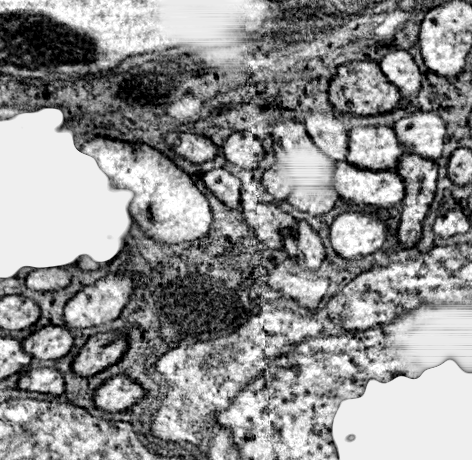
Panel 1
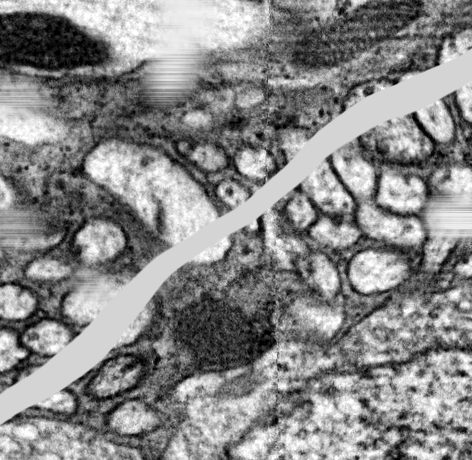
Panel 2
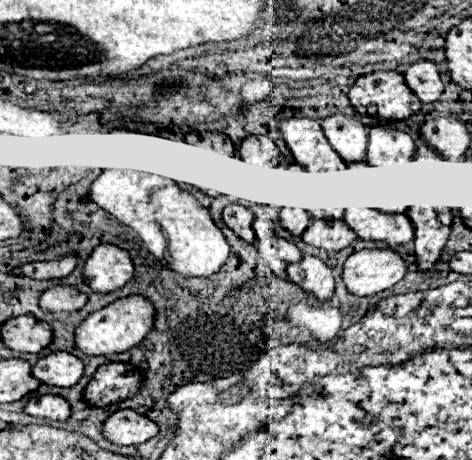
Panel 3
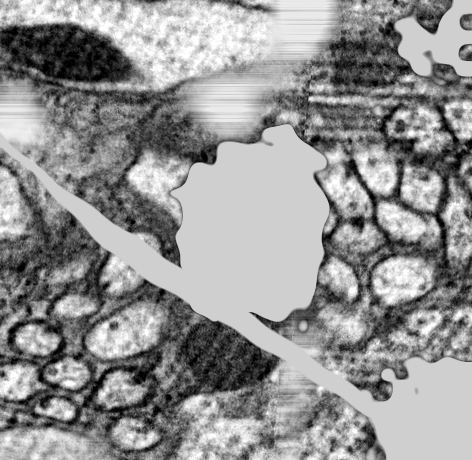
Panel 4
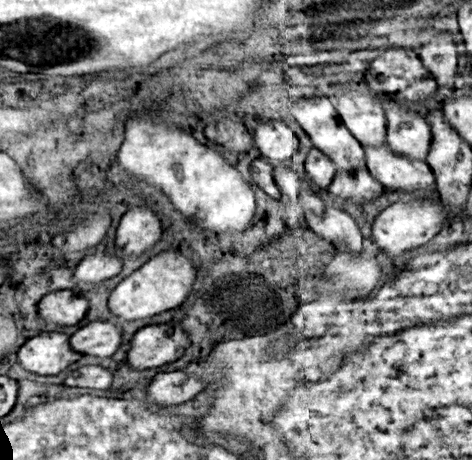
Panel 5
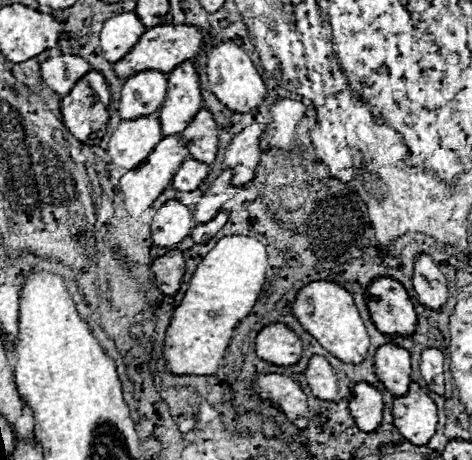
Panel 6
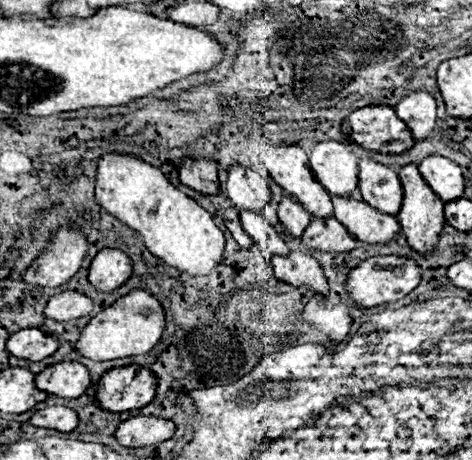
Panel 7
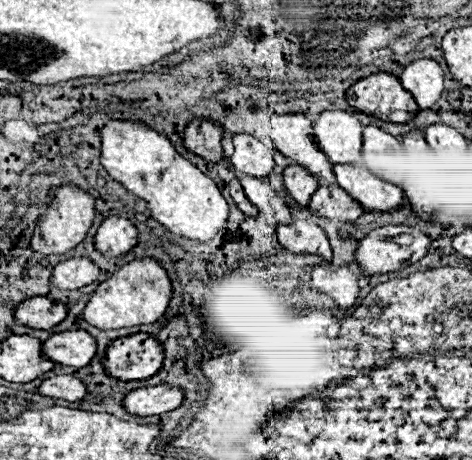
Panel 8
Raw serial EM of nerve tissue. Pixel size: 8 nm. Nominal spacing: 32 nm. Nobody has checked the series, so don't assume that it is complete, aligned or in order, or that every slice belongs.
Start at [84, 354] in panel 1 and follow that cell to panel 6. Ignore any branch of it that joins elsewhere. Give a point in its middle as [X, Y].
[391, 307]

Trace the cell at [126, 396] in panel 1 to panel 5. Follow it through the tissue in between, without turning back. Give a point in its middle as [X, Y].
[178, 387]

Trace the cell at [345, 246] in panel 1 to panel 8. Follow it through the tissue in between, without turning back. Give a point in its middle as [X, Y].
[388, 250]

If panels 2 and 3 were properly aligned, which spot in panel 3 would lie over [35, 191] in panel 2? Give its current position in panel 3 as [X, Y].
[43, 219]

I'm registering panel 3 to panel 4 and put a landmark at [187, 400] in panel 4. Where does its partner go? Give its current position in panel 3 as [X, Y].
[184, 389]

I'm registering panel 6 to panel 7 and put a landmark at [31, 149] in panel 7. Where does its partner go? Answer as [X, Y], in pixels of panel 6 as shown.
[173, 445]

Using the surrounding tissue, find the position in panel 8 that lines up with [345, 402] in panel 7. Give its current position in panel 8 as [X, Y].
[349, 373]

